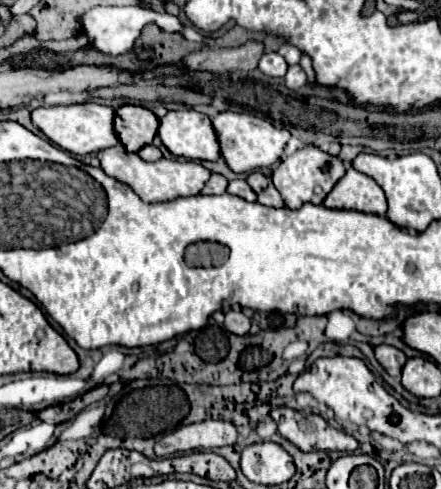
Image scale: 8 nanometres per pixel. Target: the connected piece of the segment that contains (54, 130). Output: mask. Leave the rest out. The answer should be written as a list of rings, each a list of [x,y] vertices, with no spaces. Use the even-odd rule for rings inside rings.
[[[85,102],[85,104],[73,104],[73,106],[49,106],[49,108],[37,108],[33,110],[33,124],[57,146],[63,150],[85,156],[85,154],[95,154],[99,150],[111,148],[119,144],[119,138],[113,128],[115,120],[115,110],[111,106],[101,106],[95,102]]]

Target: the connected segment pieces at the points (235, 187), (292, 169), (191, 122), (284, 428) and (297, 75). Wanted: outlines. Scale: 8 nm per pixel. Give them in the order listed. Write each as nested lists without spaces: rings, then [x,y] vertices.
[[[243,178],[231,180],[229,186],[227,186],[227,192],[229,192],[229,194],[235,194],[235,196],[241,196],[241,198],[245,198],[245,200],[249,200],[249,202],[255,202],[255,200],[257,200],[255,192],[251,190],[251,186],[249,186]]]
[[[307,146],[307,148],[297,150],[295,154],[283,158],[279,162],[279,166],[273,170],[271,178],[273,178],[275,188],[283,196],[285,206],[291,208],[291,210],[297,210],[305,202],[321,204],[343,174],[345,174],[345,166],[337,156],[331,156],[331,154],[327,154],[327,152],[323,152],[323,150],[315,148],[315,146]]]
[[[175,110],[161,118],[159,138],[163,146],[187,160],[219,160],[221,148],[211,118],[195,110]]]
[[[283,406],[271,410],[271,418],[277,422],[277,432],[303,452],[353,452],[359,446],[359,442],[353,436],[329,426],[317,414],[301,414]]]
[[[299,64],[287,68],[285,84],[287,84],[287,88],[291,88],[291,90],[299,90],[303,84],[307,84],[307,76],[305,76],[305,72],[303,72],[303,68],[301,68]]]

